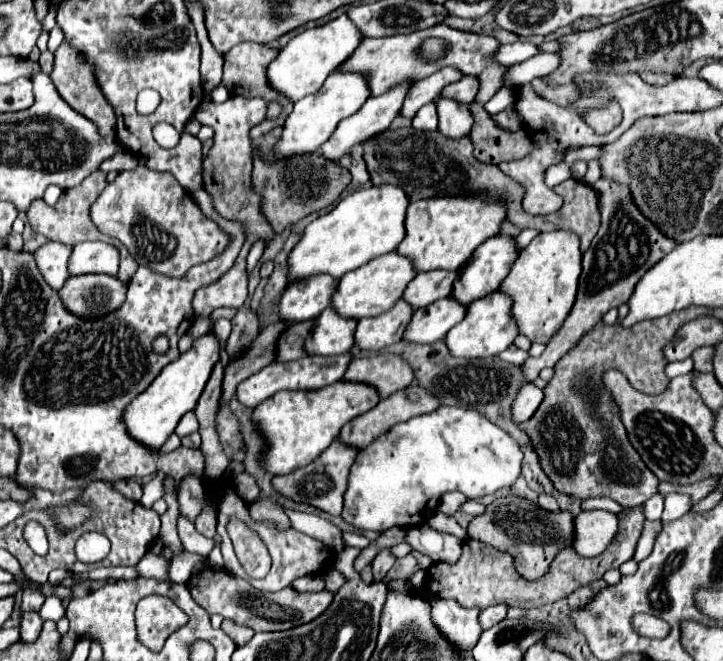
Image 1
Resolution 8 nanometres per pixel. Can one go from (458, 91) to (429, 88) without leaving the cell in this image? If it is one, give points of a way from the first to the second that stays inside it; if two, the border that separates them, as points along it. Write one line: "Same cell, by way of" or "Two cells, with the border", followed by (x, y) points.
Two cells, with the border (438, 99), (439, 93), (447, 85), (460, 81), (464, 76)

